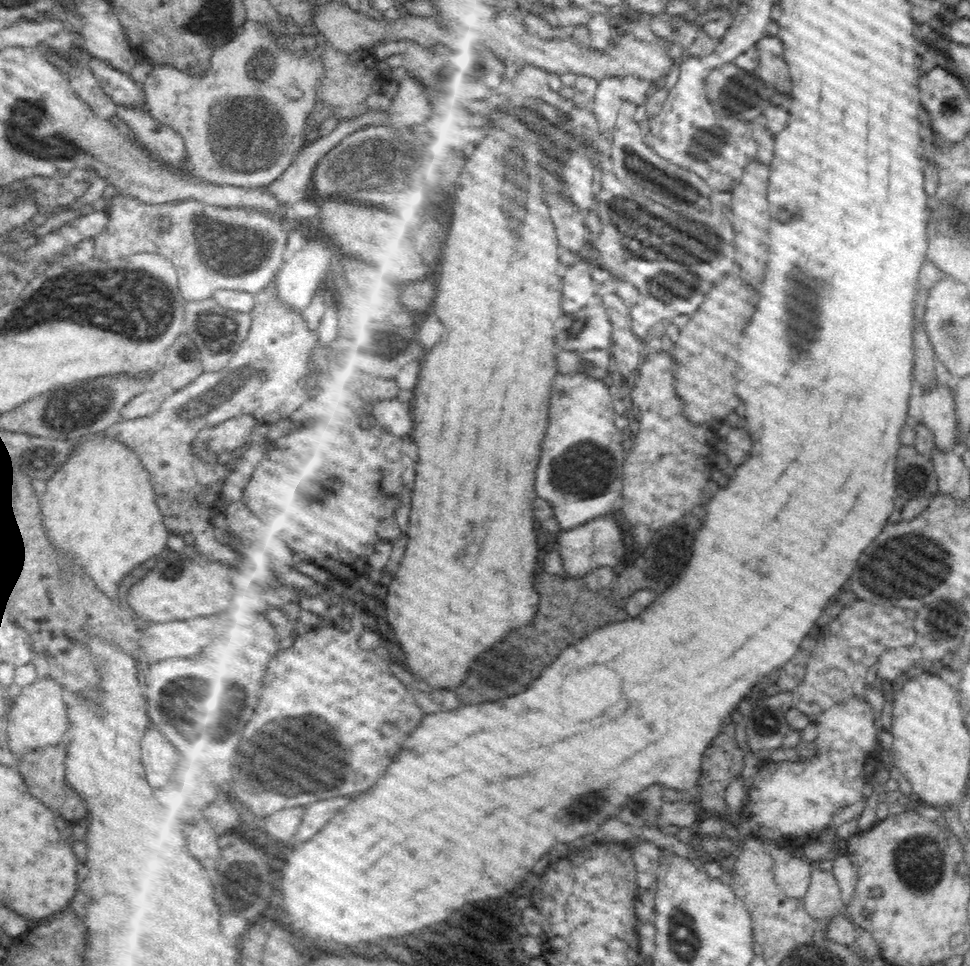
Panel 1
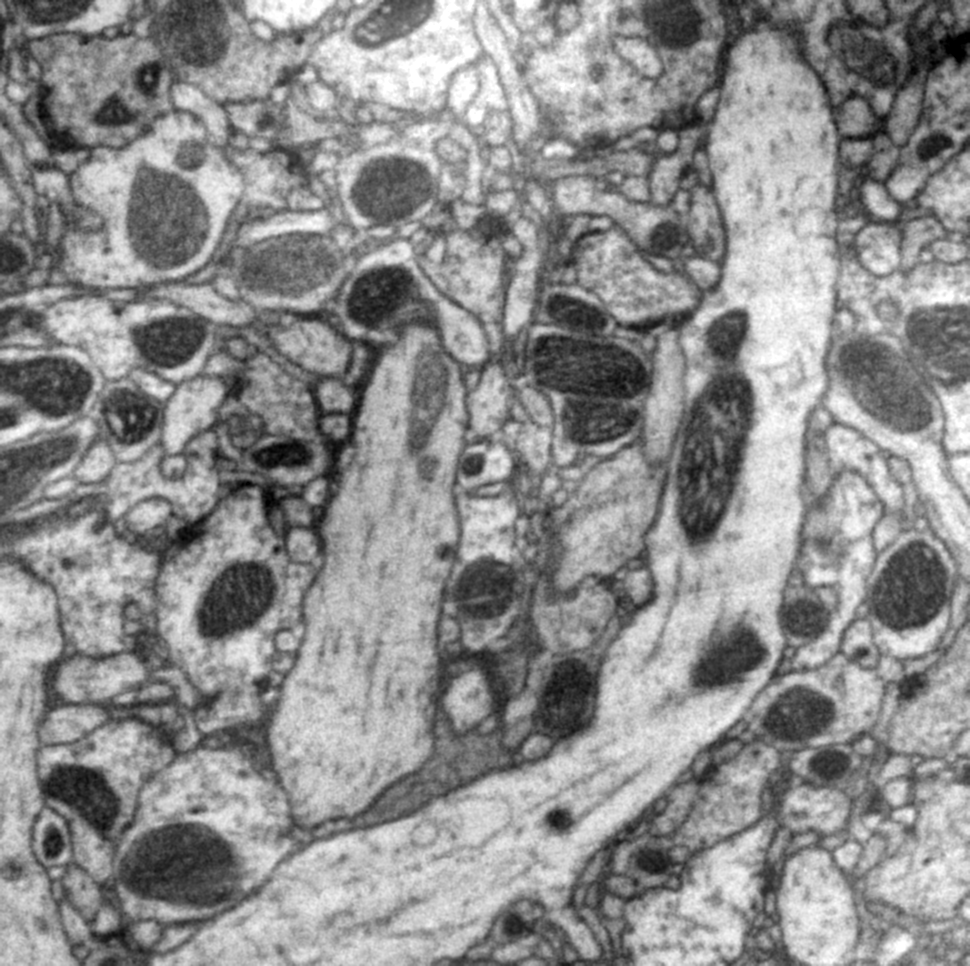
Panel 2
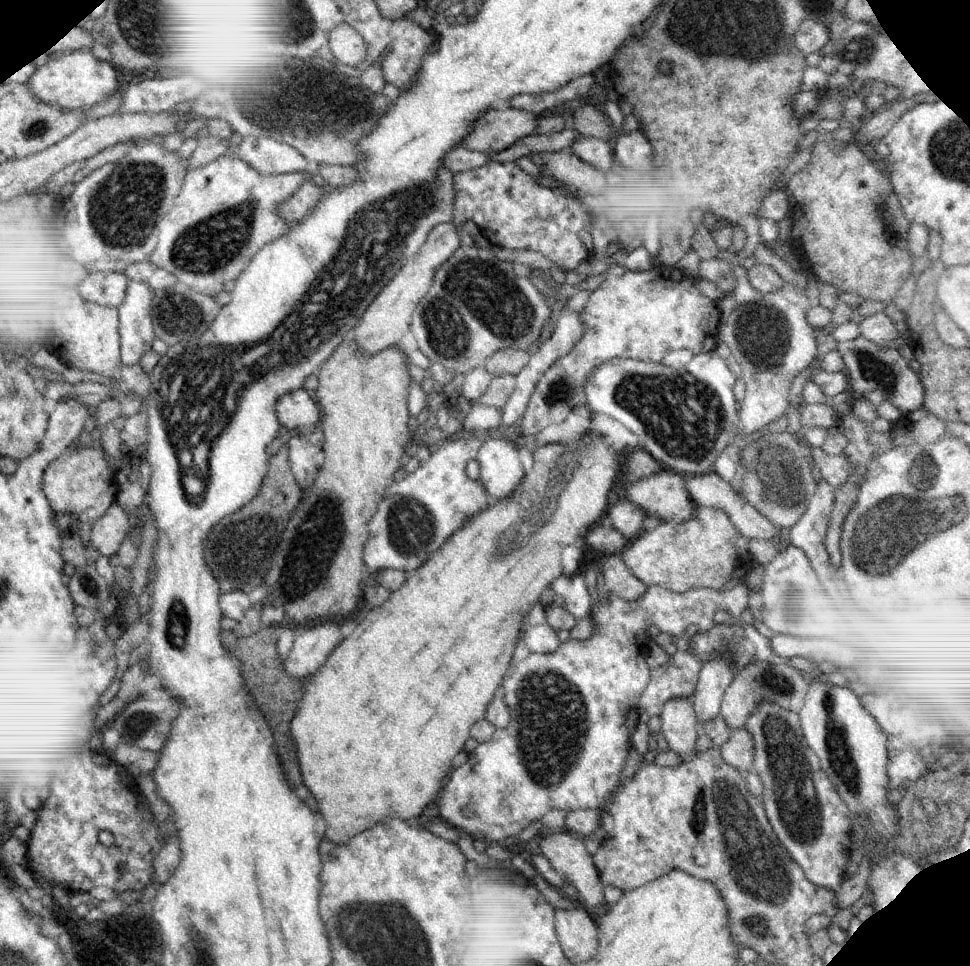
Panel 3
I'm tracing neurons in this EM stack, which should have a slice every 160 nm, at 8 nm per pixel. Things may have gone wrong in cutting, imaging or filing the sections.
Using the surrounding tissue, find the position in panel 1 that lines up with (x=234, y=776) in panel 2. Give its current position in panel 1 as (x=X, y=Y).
(x=344, y=660)

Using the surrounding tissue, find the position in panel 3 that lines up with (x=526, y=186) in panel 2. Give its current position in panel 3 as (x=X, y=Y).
(x=672, y=237)

